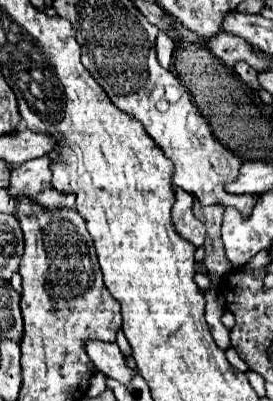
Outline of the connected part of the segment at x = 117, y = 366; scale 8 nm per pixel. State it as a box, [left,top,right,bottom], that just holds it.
[87,341,137,383]

